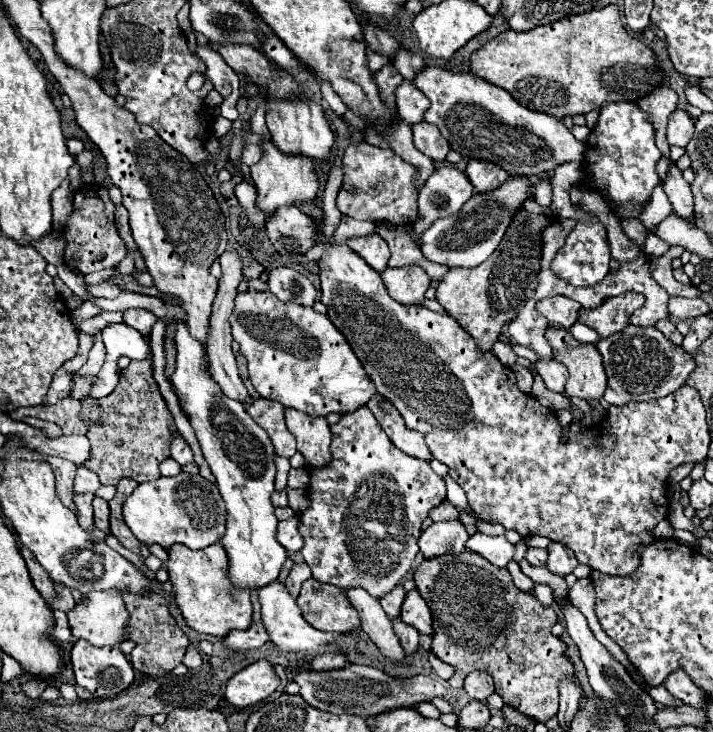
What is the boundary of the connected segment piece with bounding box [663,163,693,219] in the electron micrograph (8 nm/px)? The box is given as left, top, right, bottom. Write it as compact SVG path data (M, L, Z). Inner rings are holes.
M671 163L671 171L663 181L663 189L667 193L667 199L673 205L673 211L677 215L685 215L687 219L693 219L693 197L687 181L683 179L681 171L677 171L675 163Z

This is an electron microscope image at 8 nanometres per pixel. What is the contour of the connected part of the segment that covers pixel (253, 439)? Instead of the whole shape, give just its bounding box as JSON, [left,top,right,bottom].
[171,323,287,589]

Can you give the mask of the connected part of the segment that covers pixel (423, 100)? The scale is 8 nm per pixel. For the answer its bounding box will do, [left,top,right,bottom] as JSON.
[395,81,429,125]

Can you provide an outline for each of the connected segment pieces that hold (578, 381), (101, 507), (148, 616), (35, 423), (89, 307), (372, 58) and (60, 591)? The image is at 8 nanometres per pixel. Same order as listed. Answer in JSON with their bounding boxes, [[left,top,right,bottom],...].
[[547,327,607,399],[93,497,109,533],[125,593,189,677],[23,417,62,438],[71,299,103,325],[367,51,389,73],[51,583,75,611]]

